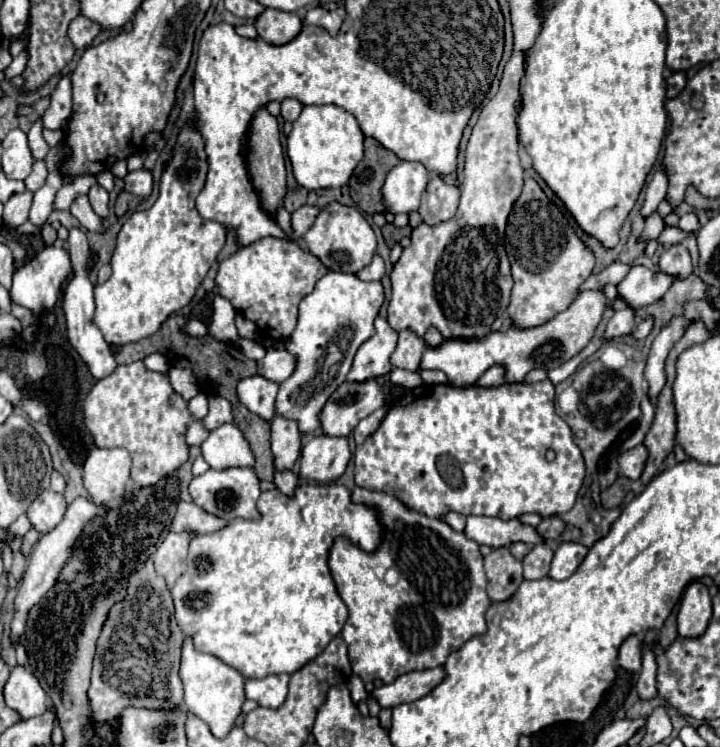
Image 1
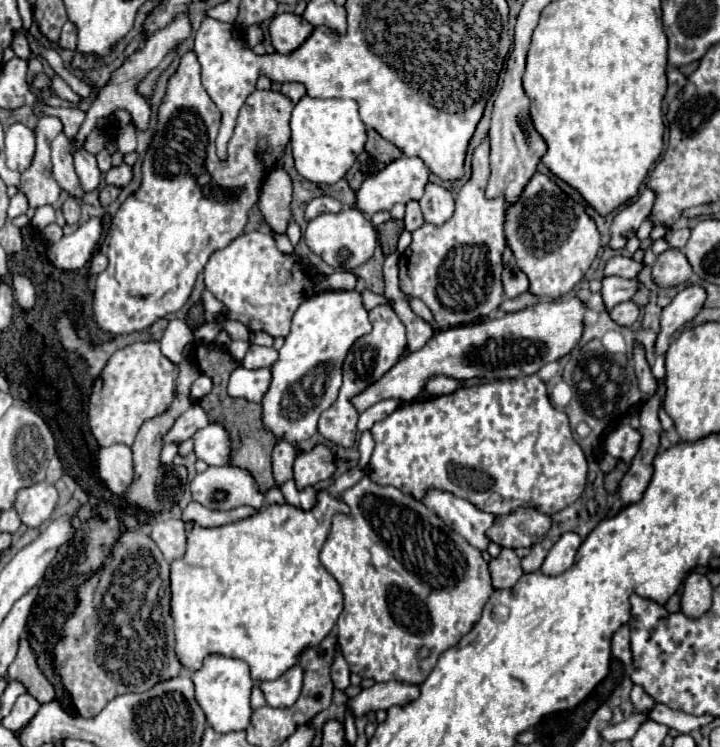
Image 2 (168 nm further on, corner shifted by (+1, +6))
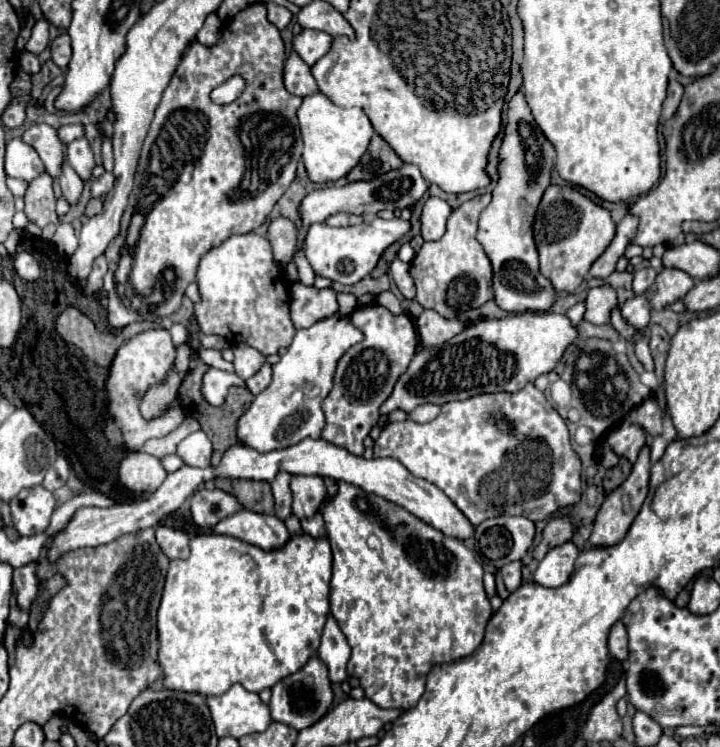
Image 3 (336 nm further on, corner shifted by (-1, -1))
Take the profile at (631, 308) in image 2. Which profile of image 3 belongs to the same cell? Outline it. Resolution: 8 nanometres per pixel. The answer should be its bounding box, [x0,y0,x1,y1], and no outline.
[621,295,651,329]

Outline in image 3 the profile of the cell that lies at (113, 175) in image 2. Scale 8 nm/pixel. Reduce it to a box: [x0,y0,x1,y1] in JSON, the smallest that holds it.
[91,173,115,197]

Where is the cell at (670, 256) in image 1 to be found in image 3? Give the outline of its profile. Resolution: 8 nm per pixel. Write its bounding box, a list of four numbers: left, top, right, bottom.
[645,267,695,309]

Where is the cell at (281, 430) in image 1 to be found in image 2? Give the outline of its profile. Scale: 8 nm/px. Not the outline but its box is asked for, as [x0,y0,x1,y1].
[273,442,295,486]

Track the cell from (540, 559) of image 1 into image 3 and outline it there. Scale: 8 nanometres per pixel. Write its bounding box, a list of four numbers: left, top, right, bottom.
[533,517,573,561]

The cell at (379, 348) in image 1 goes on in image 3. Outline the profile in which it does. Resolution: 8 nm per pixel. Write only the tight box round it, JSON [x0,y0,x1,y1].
[321,303,419,455]

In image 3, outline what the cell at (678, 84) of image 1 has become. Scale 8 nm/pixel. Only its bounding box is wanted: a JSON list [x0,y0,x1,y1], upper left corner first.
[663,79,683,119]

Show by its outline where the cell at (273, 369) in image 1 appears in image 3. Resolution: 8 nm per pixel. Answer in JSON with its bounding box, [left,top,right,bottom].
[233,345,265,379]

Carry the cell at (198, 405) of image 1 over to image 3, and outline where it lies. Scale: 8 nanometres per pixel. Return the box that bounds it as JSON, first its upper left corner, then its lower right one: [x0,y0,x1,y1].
[201,367,243,407]

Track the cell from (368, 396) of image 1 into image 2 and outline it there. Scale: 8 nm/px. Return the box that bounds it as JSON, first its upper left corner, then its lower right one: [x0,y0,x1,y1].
[353,294,583,412]

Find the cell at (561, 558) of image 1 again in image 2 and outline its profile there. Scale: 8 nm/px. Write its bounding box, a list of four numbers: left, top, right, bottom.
[541,532,581,576]

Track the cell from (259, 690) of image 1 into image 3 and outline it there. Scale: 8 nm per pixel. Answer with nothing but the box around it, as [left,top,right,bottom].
[269,657,333,731]

